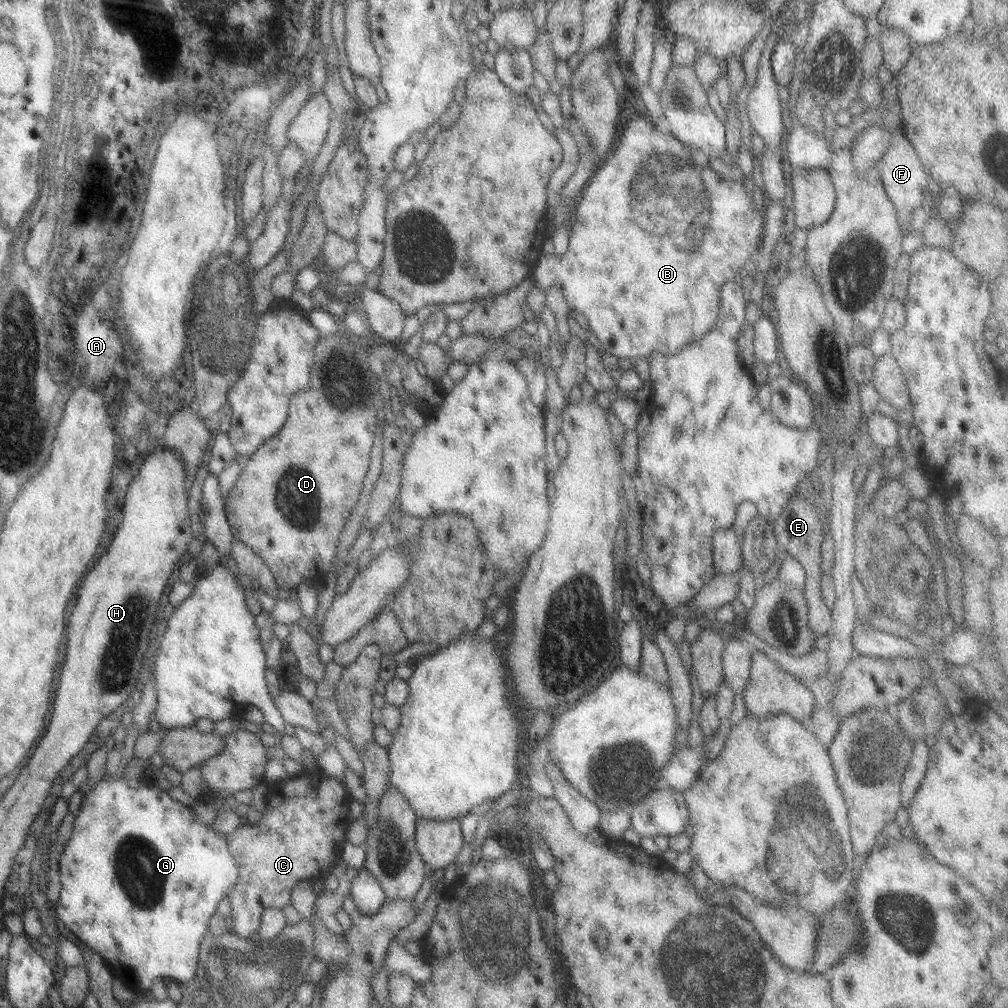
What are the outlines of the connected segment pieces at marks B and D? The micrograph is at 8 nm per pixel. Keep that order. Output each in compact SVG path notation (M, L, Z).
M633 120L633 122L629 122L629 124L625 126L625 130L621 132L619 140L615 140L608 158L597 166L597 169L594 170L592 176L585 183L583 190L577 196L574 210L575 214L573 214L573 224L570 224L571 233L569 232L567 250L561 256L556 256L555 254L545 256L540 254L536 267L533 271L531 271L529 276L534 280L534 284L537 284L537 286L539 286L539 288L541 288L544 292L550 286L559 286L559 288L561 288L561 294L563 294L564 299L568 304L568 308L573 308L573 310L576 310L579 314L583 314L583 318L585 318L585 322L587 322L588 329L593 332L595 338L597 338L597 342L601 344L601 348L617 359L647 359L648 356L653 353L662 355L673 354L682 346L685 346L688 342L697 340L704 332L707 332L713 326L713 323L717 318L717 303L721 285L724 282L736 280L740 271L749 267L748 260L750 259L751 254L761 248L763 209L759 209L757 211L753 210L751 205L751 197L749 194L745 193L742 182L739 182L738 180L723 180L717 173L707 167L703 171L703 174L700 174L700 181L703 181L703 188L707 190L705 199L707 200L707 211L709 213L708 220L706 221L703 231L703 238L690 243L688 249L686 250L675 250L671 244L667 244L667 246L669 246L669 254L659 252L659 248L657 248L657 246L659 246L659 242L655 240L655 236L651 236L651 234L643 234L639 228L633 228L633 226L635 226L635 222L631 220L631 208L629 208L629 184L631 184L631 180L633 180L633 176L635 176L637 168L639 168L639 166L641 166L647 158L655 156L655 154L679 156L679 160L685 160L685 162L687 162L688 150L683 147L677 139L673 138L671 134L657 131L657 129L651 125L651 121L649 120Z
M342 328L318 338L315 343L315 354L313 354L313 366L311 366L311 382L309 382L309 390L300 390L289 397L287 418L283 421L281 428L275 436L269 437L263 444L260 444L248 457L239 459L241 472L233 486L226 492L224 496L224 513L230 526L231 536L234 540L238 540L250 548L253 554L261 558L263 564L268 566L274 582L278 587L294 589L301 582L309 582L312 576L317 576L319 572L327 572L332 567L338 536L347 522L347 518L351 515L351 510L360 498L360 490L362 489L362 480L368 469L370 457L371 442L373 440L373 432L377 422L377 412L371 403L371 394L376 387L376 381L371 378L373 375L374 362L367 357L366 342L363 338L357 338Z

